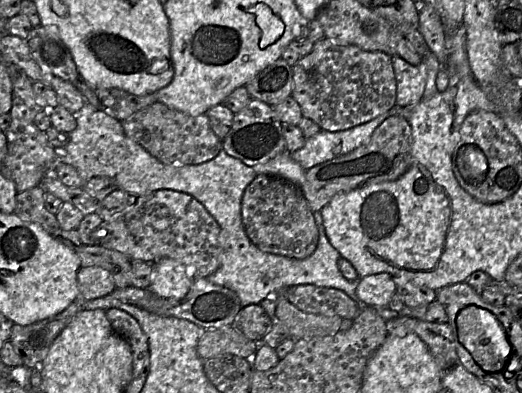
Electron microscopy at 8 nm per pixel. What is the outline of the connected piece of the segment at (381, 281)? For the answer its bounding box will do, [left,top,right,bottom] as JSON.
[356,273,396,307]

